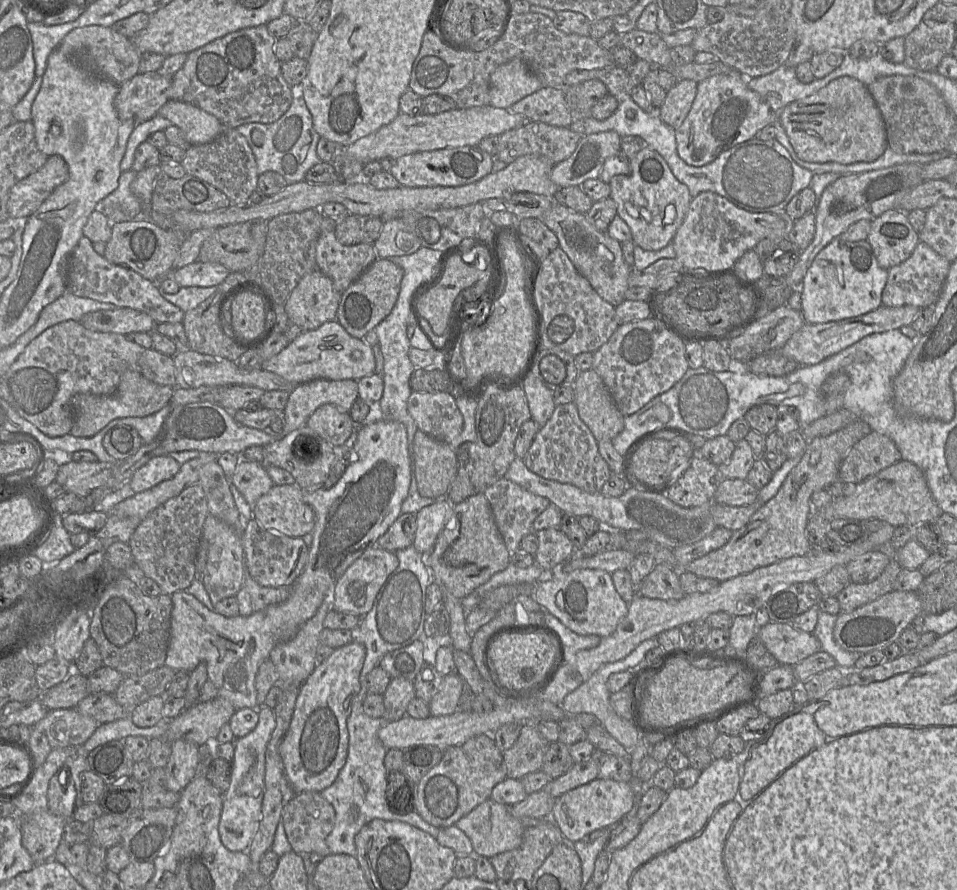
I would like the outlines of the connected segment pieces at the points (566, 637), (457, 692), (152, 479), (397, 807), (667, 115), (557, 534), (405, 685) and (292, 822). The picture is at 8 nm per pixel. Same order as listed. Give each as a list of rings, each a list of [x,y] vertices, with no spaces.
[[[544,609],[545,622],[561,638],[565,662],[573,663],[575,655],[581,650],[589,650],[599,645],[601,637],[597,635],[579,635],[566,627],[557,617]]]
[[[453,672],[444,676],[438,692],[429,702],[431,716],[446,716],[456,712],[465,681]]]
[[[169,455],[156,456],[135,471],[129,484],[135,493],[139,493],[171,479],[179,469],[180,464]]]
[[[402,771],[388,772],[386,799],[396,814],[414,811],[417,784],[412,783]]]
[[[680,79],[669,90],[664,102],[656,110],[662,121],[679,128],[686,119],[697,94],[697,83],[689,79]]]
[[[559,528],[542,529],[536,536],[538,547],[534,562],[545,571],[557,570],[576,552],[570,539]]]
[[[393,678],[390,681],[384,698],[384,721],[394,722],[407,715],[407,707],[416,697],[414,683],[404,678]]]
[[[306,791],[296,793],[287,801],[282,811],[282,823],[292,846],[296,853],[318,853],[325,857],[330,853],[326,839],[333,830],[336,814],[335,809],[319,792]]]

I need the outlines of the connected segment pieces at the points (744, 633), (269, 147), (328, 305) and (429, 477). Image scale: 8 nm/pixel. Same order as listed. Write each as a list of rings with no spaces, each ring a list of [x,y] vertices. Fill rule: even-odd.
[[[756,613],[733,616],[733,623],[729,629],[727,655],[735,661],[743,661],[745,651],[751,639],[756,636]]]
[[[301,83],[298,86],[291,86],[293,99],[289,109],[275,122],[263,124],[258,122],[243,124],[235,129],[247,140],[256,160],[258,175],[266,171],[274,171],[281,174],[288,184],[305,180],[306,173],[316,164],[322,162],[316,152],[320,135],[315,131],[312,124],[312,116],[308,110],[302,91]],[[253,131],[261,131],[264,141],[261,146],[256,146],[252,141]],[[292,155],[297,161],[296,170],[292,173],[286,172],[283,168],[285,156]]]
[[[315,269],[301,278],[284,306],[289,321],[309,331],[336,320],[340,299],[332,280]]]
[[[420,429],[415,433],[413,450],[419,494],[428,498],[447,499],[458,470],[456,452],[448,443]]]

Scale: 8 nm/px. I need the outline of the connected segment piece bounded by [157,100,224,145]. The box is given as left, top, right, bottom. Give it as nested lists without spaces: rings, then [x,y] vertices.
[[[177,100],[166,102],[157,115],[178,127],[188,145],[212,142],[224,129],[224,125],[215,116],[192,104]]]

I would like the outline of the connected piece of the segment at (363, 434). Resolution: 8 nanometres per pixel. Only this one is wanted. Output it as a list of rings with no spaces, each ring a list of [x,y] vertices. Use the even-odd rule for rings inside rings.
[[[371,418],[366,423],[357,426],[355,435],[351,441],[351,447],[355,450],[357,459],[348,465],[346,471],[334,486],[332,486],[331,488],[316,487],[310,490],[304,490],[305,501],[314,510],[316,515],[316,523],[312,532],[313,541],[312,545],[309,548],[309,555],[306,566],[301,575],[291,586],[291,594],[286,601],[280,604],[270,605],[264,610],[254,612],[250,616],[238,615],[236,617],[225,617],[217,613],[214,609],[208,609],[207,607],[205,607],[198,599],[196,599],[193,595],[187,593],[186,591],[176,591],[170,596],[172,601],[171,628],[165,665],[173,669],[174,671],[185,671],[190,673],[200,663],[205,663],[207,667],[208,679],[217,688],[218,697],[229,701],[236,710],[240,710],[243,708],[258,709],[259,704],[257,702],[255,679],[260,664],[270,657],[271,651],[277,644],[291,640],[297,634],[299,629],[316,614],[318,608],[324,602],[327,595],[330,594],[330,591],[332,591],[338,579],[345,573],[349,566],[355,560],[357,560],[366,549],[377,546],[377,540],[379,539],[379,537],[389,529],[389,527],[401,514],[401,506],[408,495],[411,481],[408,436],[405,425],[398,421],[385,421],[382,419]]]

